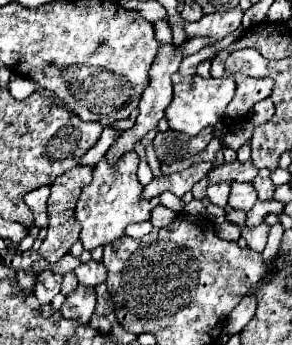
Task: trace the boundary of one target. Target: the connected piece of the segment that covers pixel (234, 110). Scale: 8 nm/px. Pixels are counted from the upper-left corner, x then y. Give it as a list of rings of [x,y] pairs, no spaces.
[[[238,74],[234,76],[234,80],[236,80],[236,96],[228,104],[226,110],[228,118],[246,118],[256,102],[270,98],[272,94],[274,82],[270,82],[270,78],[252,78]]]

